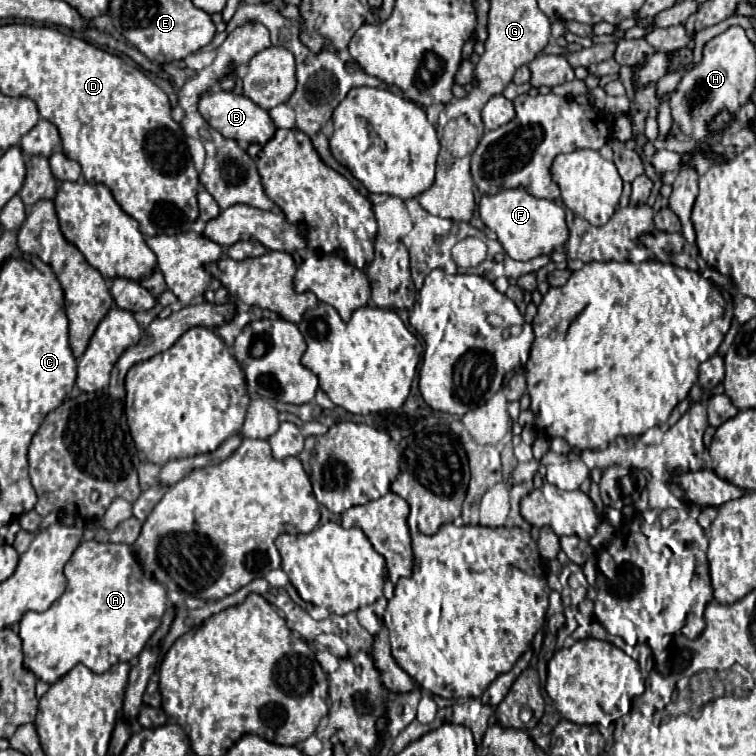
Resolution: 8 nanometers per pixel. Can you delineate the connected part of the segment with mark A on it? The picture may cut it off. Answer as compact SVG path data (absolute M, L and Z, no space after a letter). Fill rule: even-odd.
M83 542L65 566L67 588L59 600L51 604L45 612L27 612L19 622L19 638L23 640L23 666L35 674L37 680L55 684L73 666L85 664L95 674L107 672L117 662L129 662L139 656L147 646L149 636L157 630L161 616L167 606L167 590L155 578L143 572L131 546L127 544L103 544L103 542Z

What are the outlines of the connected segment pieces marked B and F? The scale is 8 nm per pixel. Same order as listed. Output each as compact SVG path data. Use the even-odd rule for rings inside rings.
M219 90L219 92L203 94L199 100L199 112L225 138L245 142L245 144L267 144L267 140L271 140L271 136L275 136L275 130L277 130L267 110L253 104L247 96L241 96L235 92Z
M523 186L517 188L505 188L499 190L497 194L483 194L481 202L479 202L479 214L483 224L493 230L497 234L497 240L501 242L501 246L505 248L505 252L513 258L513 260L531 260L535 256L541 254L551 254L557 246L563 246L569 232L567 232L567 224L565 224L565 210L561 206L557 206L551 200L543 200L543 198L535 198L531 196Z

